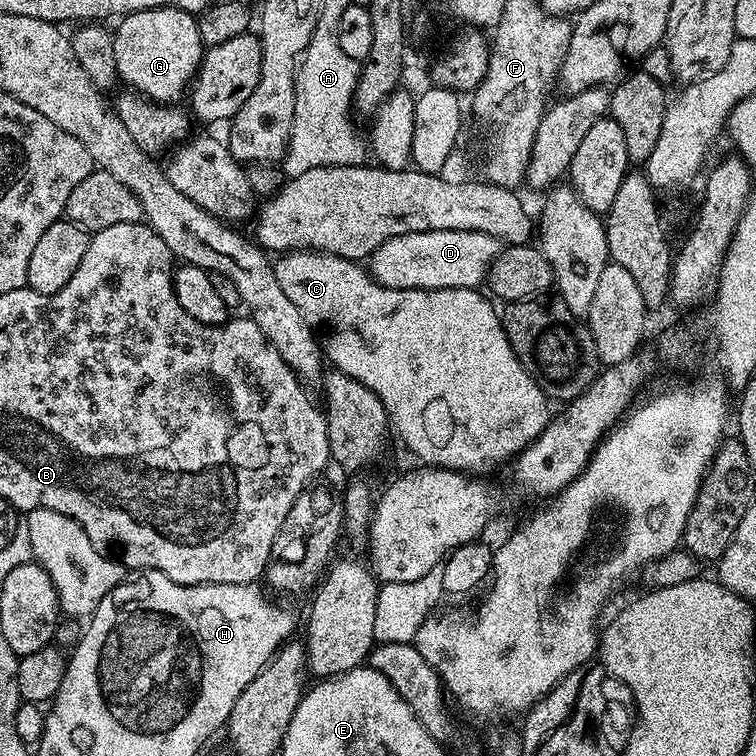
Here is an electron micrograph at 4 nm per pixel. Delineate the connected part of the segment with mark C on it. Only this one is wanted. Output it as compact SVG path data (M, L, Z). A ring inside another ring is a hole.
M293 250L281 255L275 261L274 267L276 277L286 298L290 298L290 302L294 302L294 306L298 306L298 310L306 318L308 325L317 333L322 334L322 351L330 361L331 367L342 374L350 374L350 378L362 382L362 386L366 386L370 390L374 390L374 394L378 394L382 406L388 412L391 431L395 435L396 432L400 435L401 442L420 459L417 461L433 468L449 468L465 474L488 474L484 472L498 467L503 460L509 459L508 461L511 461L519 456L527 444L533 444L536 441L538 434L542 434L542 430L548 424L550 419L549 397L514 354L504 333L501 313L498 308L496 312L495 306L497 307L497 305L487 295L484 297L483 291L474 288L443 288L426 292L423 288L387 288L372 279L365 269L363 272L360 269L363 267L357 261L315 250Z

